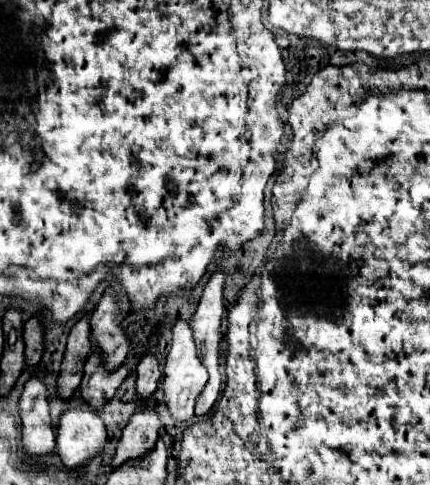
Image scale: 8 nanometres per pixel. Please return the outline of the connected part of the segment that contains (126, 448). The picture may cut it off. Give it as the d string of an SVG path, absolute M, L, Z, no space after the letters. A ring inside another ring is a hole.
M152 408L138 410L122 432L122 438L112 460L112 468L120 468L120 464L124 462L144 458L148 452L152 452L158 440L158 428L160 420Z

